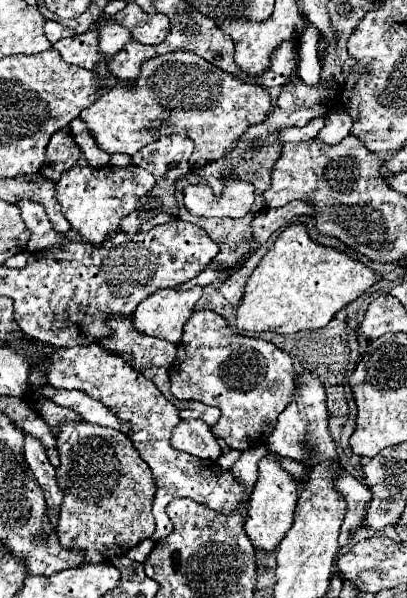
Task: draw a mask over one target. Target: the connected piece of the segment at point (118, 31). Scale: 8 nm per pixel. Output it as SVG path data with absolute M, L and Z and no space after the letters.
M102 23L98 31L100 31L100 51L104 57L114 57L116 51L120 51L128 41L132 41L128 31L124 31L124 27L116 23Z

